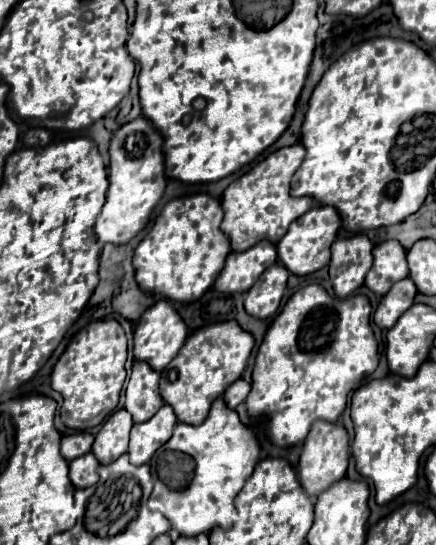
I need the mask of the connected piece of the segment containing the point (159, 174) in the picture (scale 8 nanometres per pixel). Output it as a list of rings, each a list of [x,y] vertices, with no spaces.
[[[139,116],[113,132],[109,144],[109,190],[107,202],[97,218],[95,234],[101,242],[127,244],[149,222],[151,212],[165,192],[165,166],[163,166],[163,138],[153,124]]]

